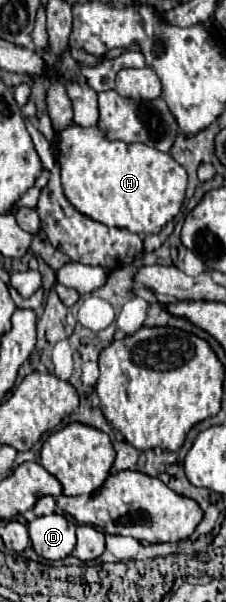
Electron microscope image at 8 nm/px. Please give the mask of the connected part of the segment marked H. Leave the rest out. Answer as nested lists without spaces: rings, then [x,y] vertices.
[[[70,126],[58,134],[58,146],[52,152],[58,156],[62,168],[62,188],[72,206],[106,226],[126,228],[134,234],[158,234],[182,208],[186,192],[186,170],[168,154],[146,144],[126,144],[118,140],[106,140],[96,126]]]

